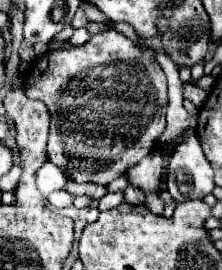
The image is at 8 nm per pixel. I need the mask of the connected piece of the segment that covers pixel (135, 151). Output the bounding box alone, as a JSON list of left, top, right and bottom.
[25,29,167,185]

